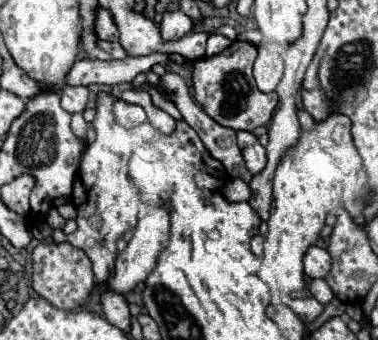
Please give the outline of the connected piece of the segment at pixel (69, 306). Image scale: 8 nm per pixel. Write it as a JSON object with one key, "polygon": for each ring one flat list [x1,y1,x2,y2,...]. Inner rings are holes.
{"polygon":[[41,242,33,250,33,290,49,300,55,308,61,310,75,310,83,306,95,288,95,276,91,270,91,260,87,258,81,248,75,248,69,242]]}

